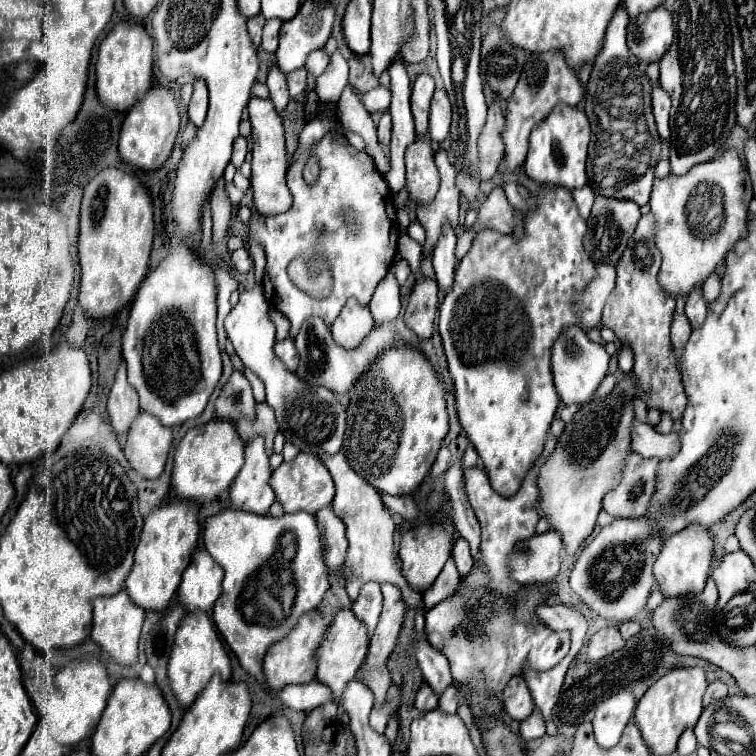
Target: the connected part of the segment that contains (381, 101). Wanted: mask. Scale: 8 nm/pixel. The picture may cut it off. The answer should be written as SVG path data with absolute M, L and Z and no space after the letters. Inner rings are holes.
M376 87L372 91L368 91L366 95L362 95L362 103L368 109L368 113L376 113L376 111L386 111L390 105L390 89L386 87Z

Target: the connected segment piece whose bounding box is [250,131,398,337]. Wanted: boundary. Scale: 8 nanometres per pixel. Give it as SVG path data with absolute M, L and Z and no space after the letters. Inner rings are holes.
M340 131L326 133L324 139L314 145L306 157L290 165L286 183L294 199L292 207L280 215L253 214L250 235L256 237L266 251L266 273L262 283L264 295L274 309L280 309L280 313L288 317L290 337L296 337L304 319L312 315L318 315L324 319L326 325L332 325L350 297L356 297L360 305L368 305L376 285L386 277L388 267L394 261L398 225L394 221L396 215L388 197L390 189L384 177L376 171L374 161L366 153L350 147ZM308 157L316 157L320 165L318 179L312 185L302 179L302 161L308 161ZM348 211L350 217L356 219L356 223L360 225L356 233L350 233L344 227L342 215ZM296 257L320 257L328 261L334 287L326 301L314 301L310 295L292 285L286 267Z

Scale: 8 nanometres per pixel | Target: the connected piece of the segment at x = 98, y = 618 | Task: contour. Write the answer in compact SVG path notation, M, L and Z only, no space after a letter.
M124 589L112 597L96 597L92 601L92 607L94 607L94 619L92 619L94 643L98 643L114 661L118 661L122 665L136 663L138 637L140 637L140 629L142 629L142 621L144 621L144 609L140 609L136 603L132 603Z

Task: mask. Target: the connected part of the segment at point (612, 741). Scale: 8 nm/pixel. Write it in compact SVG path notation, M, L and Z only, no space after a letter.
M628 691L616 693L608 697L604 703L600 703L592 719L596 743L604 749L612 749L620 741L626 725L630 723L634 709L636 701Z

